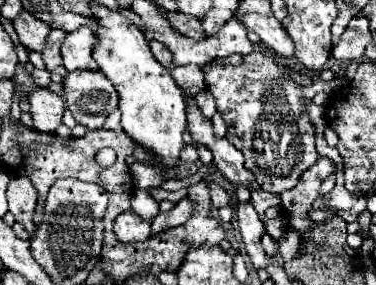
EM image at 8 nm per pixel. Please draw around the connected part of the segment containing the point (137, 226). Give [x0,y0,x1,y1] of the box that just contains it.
[115,211,151,243]

